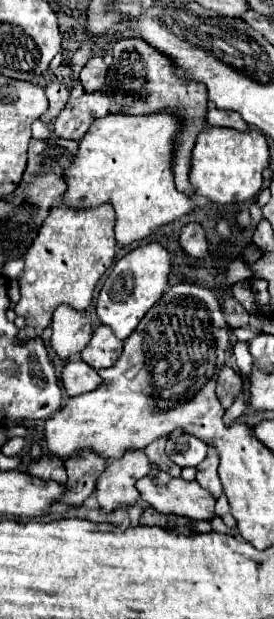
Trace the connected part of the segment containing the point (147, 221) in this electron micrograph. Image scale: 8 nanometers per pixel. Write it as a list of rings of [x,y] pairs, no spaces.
[[[158,112],[150,116],[124,116],[124,114],[108,114],[104,118],[98,118],[80,138],[78,154],[74,156],[74,162],[66,168],[66,194],[64,194],[64,206],[84,210],[94,208],[102,204],[112,204],[116,212],[116,244],[118,246],[130,246],[132,242],[138,242],[142,238],[148,238],[154,234],[160,226],[184,216],[192,210],[192,206],[200,198],[192,198],[186,194],[178,194],[174,186],[172,176],[172,144],[174,134],[180,130],[178,118],[174,118],[172,112]]]

